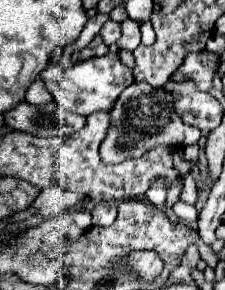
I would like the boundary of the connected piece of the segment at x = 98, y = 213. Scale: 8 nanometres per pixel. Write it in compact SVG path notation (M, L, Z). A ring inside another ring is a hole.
M96 204L92 208L92 222L96 226L106 226L112 224L116 220L116 206L108 206L108 204Z

